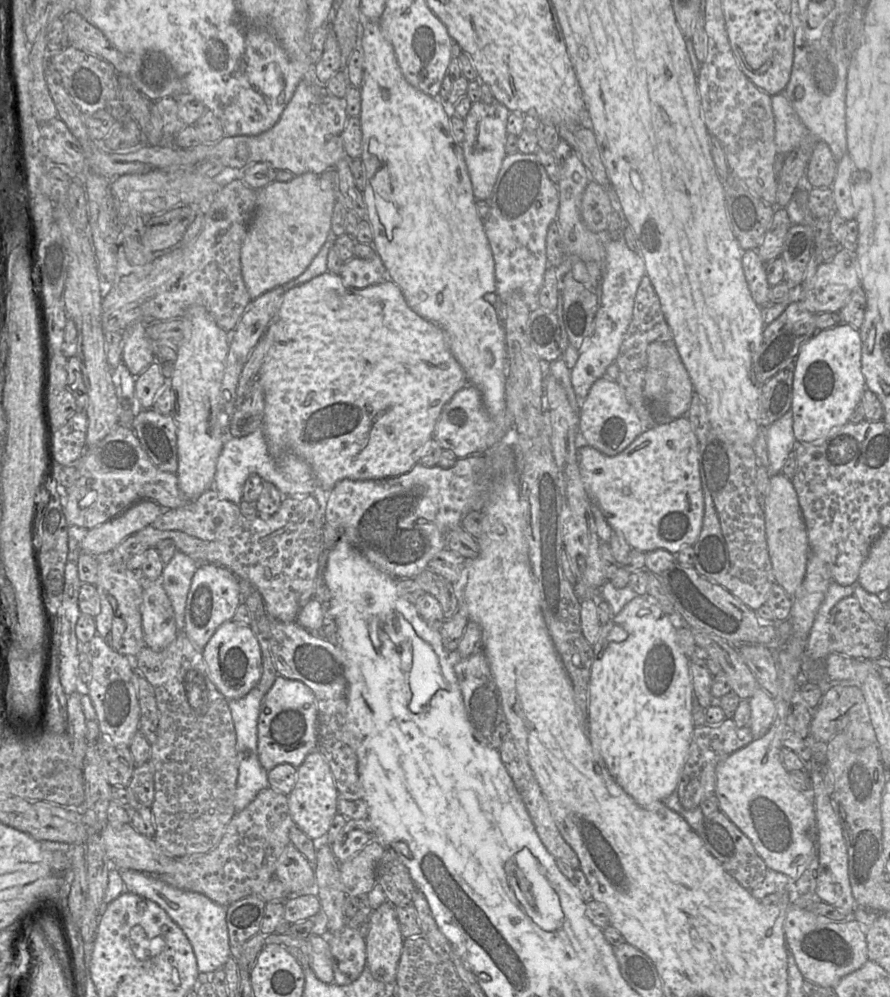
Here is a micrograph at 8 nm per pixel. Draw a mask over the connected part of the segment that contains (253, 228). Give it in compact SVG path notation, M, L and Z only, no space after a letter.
M305 173L288 182L274 181L258 191L255 215L241 248L242 276L252 300L300 276L331 234L338 190L326 173Z

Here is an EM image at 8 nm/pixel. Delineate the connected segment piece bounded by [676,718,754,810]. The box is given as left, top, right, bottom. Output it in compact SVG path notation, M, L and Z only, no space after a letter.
M726 718L717 725L695 727L686 762L676 788L681 805L687 810L694 809L704 798L714 794L718 764L753 740L749 726L739 728L732 718Z

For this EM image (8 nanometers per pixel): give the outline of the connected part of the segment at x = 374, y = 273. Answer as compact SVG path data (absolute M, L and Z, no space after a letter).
M376 254L370 259L354 257L344 263L339 274L351 288L365 288L387 278L387 271L381 258Z

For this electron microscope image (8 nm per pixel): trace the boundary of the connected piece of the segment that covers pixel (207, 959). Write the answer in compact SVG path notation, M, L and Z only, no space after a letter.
M127 869L118 870L124 881L125 891L158 904L183 930L193 947L200 973L213 974L224 967L228 959L232 957L226 923L227 906L222 906L203 894L175 888L156 875Z

